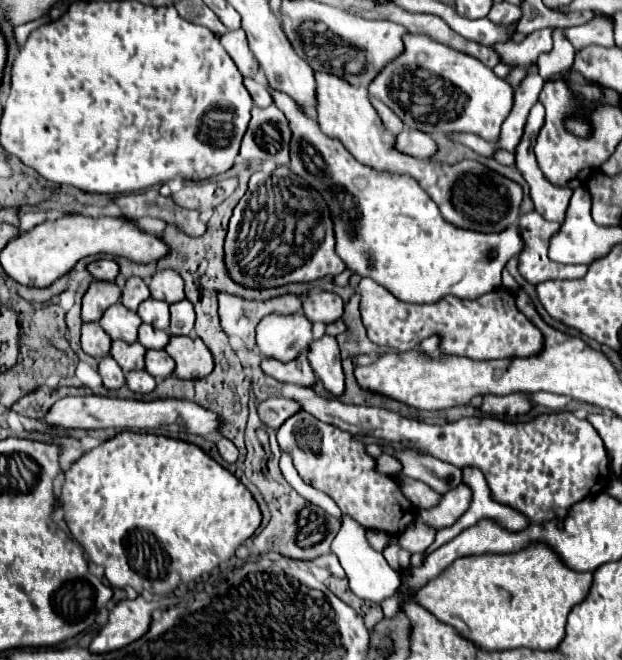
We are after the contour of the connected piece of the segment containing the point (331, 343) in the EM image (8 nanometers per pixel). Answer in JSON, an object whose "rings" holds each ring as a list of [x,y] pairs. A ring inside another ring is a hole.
{"rings":[[[323,336],[321,340],[315,340],[309,346],[307,360],[325,386],[327,392],[333,396],[343,396],[345,392],[345,374],[341,368],[341,358],[339,358],[339,346],[333,336]]]}

